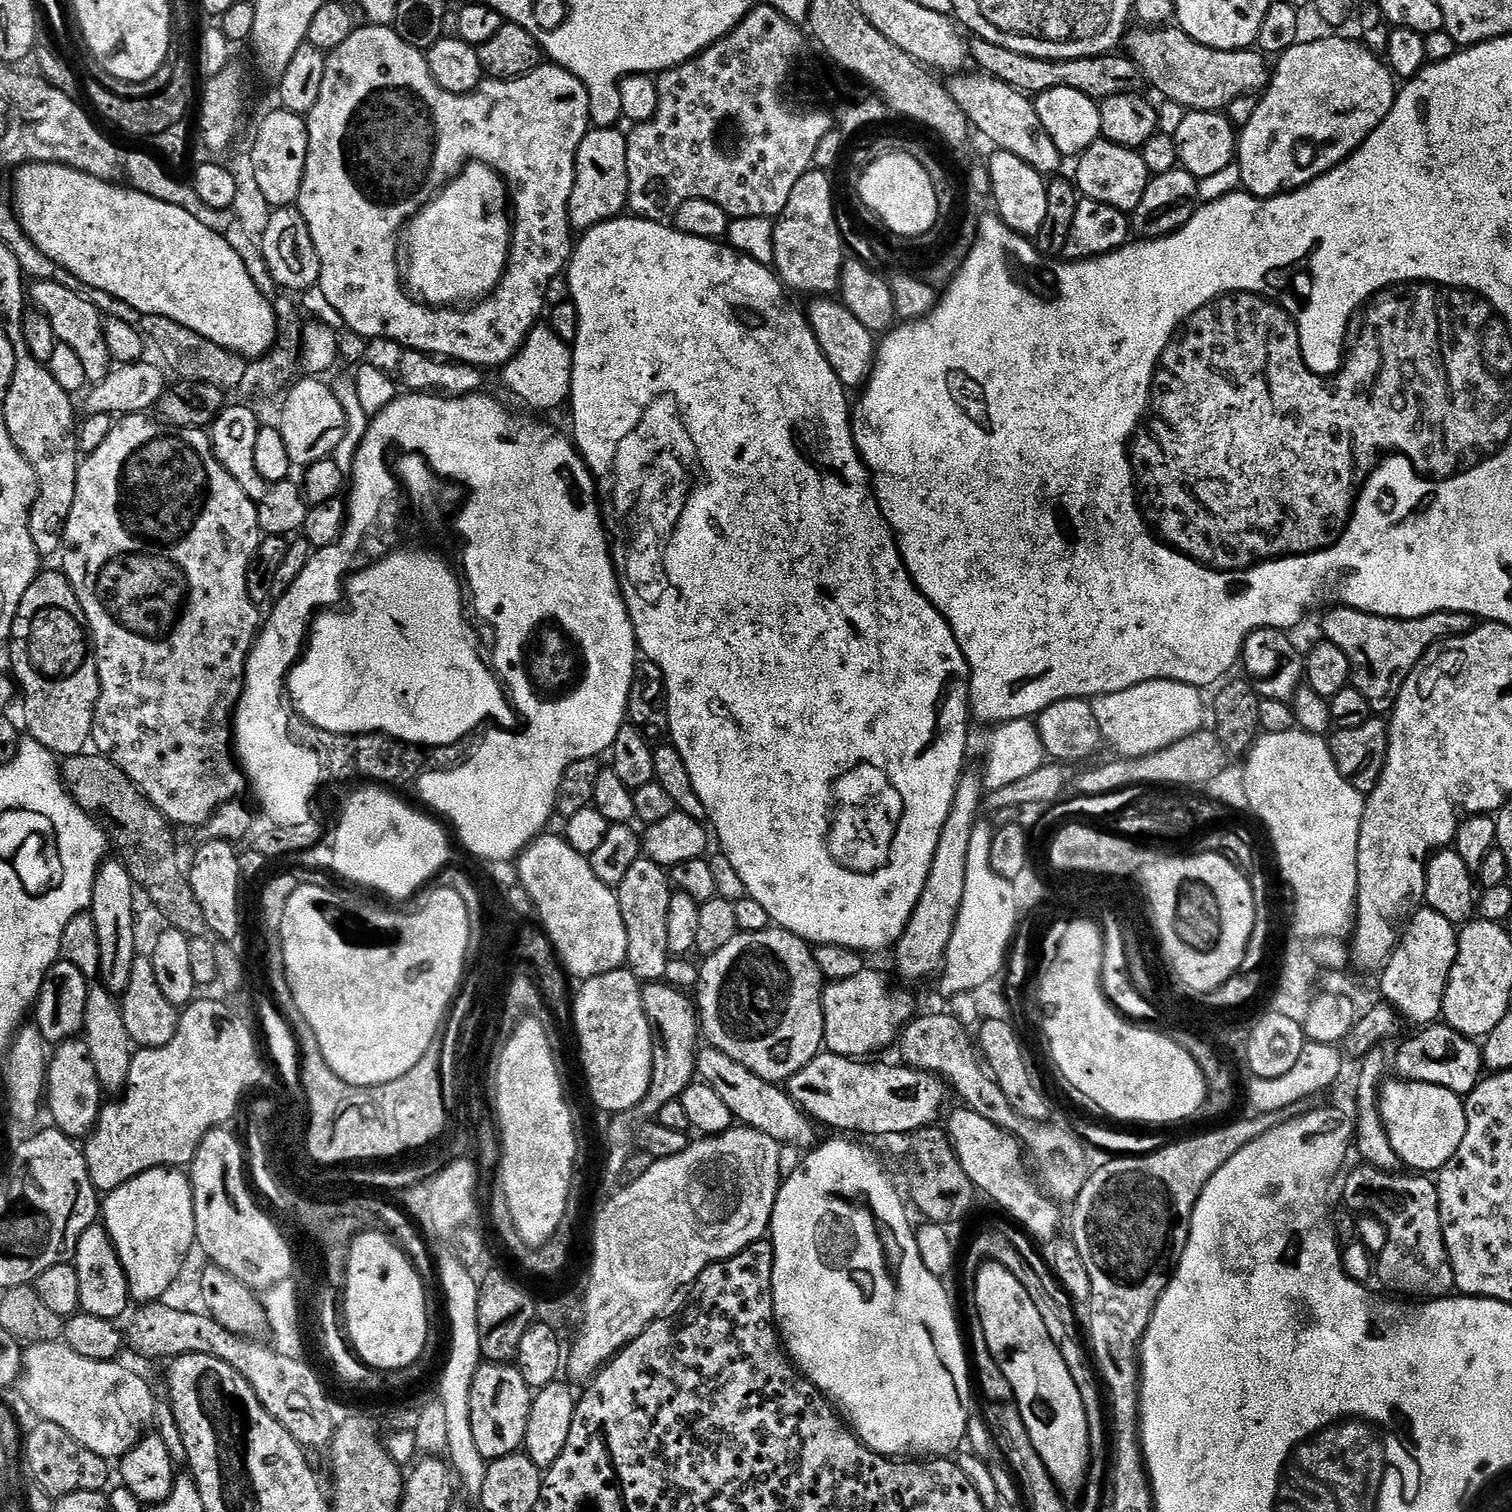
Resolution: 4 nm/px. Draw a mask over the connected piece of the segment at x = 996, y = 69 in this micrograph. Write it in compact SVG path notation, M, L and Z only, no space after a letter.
M976 38L970 44L970 56L977 64L979 71L995 80L1006 82L1006 86L1014 86L1014 90L1023 92L1035 98L1046 90L1069 88L1086 94L1091 100L1102 101L1111 96L1139 93L1140 87L1145 87L1146 81L1137 66L1127 55L1109 54L1106 56L1091 56L1090 58L1070 58L1069 60L1047 60L1034 58L1030 54L1018 54L1014 50L1006 50L1006 46L998 46L994 42Z

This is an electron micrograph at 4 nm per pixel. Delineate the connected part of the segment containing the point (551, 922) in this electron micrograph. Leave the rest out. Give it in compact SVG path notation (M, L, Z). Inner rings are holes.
M541 834L520 853L520 878L518 884L529 892L533 900L535 915L540 918L543 931L552 939L552 947L555 948L560 963L564 965L569 977L583 982L594 978L598 974L613 972L625 967L628 958L628 939L626 938L626 926L622 922L622 910L618 906L618 898L615 891L608 888L602 882L598 882L598 874L590 866L587 856L578 854L568 844L568 841L559 835L548 836Z

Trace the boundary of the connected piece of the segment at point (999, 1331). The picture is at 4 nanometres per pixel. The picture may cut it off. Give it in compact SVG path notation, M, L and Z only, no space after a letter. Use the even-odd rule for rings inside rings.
M989 1259L987 1262L981 1263L978 1274L978 1282L974 1286L976 1292L976 1316L980 1319L980 1332L982 1342L988 1348L989 1354L992 1355L994 1362L1000 1368L1001 1373L1006 1376L1007 1382L1010 1384L1012 1391L1012 1400L1017 1410L1022 1416L1022 1420L1026 1424L1026 1431L1030 1434L1030 1440L1034 1444L1034 1449L1044 1463L1045 1470L1048 1472L1050 1479L1053 1480L1055 1486L1061 1493L1064 1492L1068 1496L1079 1497L1082 1489L1090 1475L1090 1453L1088 1451L1088 1419L1086 1418L1086 1406L1082 1406L1082 1394L1078 1394L1078 1385L1075 1384L1074 1378L1070 1374L1070 1366L1066 1366L1066 1361L1062 1358L1060 1348L1054 1346L1054 1342L1050 1339L1049 1332L1046 1331L1046 1322L1042 1322L1042 1314L1038 1314L1038 1306L1034 1306L1033 1299L1026 1292L1026 1286L1009 1276L1009 1269L1000 1264L998 1261Z

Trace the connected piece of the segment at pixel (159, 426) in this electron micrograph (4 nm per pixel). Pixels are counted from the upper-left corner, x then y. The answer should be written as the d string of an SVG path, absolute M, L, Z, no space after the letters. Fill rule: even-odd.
M148 414L120 416L113 423L110 434L106 434L106 442L102 442L102 446L98 446L98 450L89 452L83 457L80 469L78 470L78 478L76 479L74 506L70 510L70 518L64 527L64 543L62 545L64 565L62 565L62 571L68 577L68 581L71 582L74 594L86 614L88 631L92 634L92 647L96 650L96 665L98 666L98 678L100 679L100 697L96 703L96 713L94 714L94 722L92 723L91 743L94 745L95 751L106 757L106 759L109 759L114 765L120 767L133 783L137 785L142 795L163 814L169 824L172 826L181 824L184 828L199 829L222 805L229 804L232 800L243 797L244 788L246 792L244 769L238 763L238 756L234 751L234 717L236 715L236 705L240 703L240 696L244 693L244 671L248 665L248 655L251 654L252 646L255 644L256 637L262 627L262 612L260 616L255 602L252 601L254 599L253 593L248 587L248 568L260 548L262 533L260 531L260 523L258 522L257 501L251 500L242 490L242 486L238 486L236 479L220 465L216 457L216 452L212 448L209 433L202 428L169 428L167 424L161 422L159 419L153 418L151 420L150 417L151 415Z

